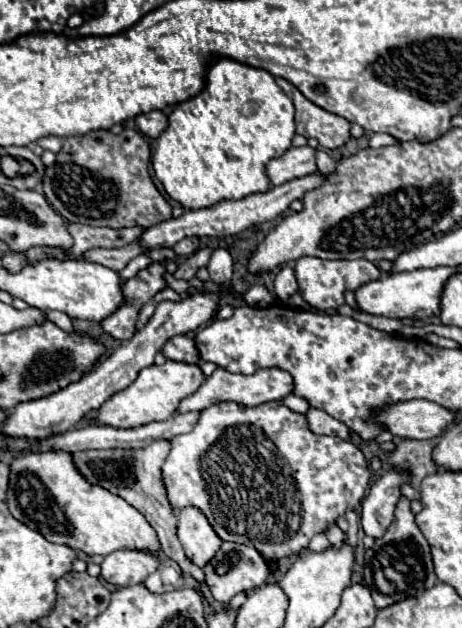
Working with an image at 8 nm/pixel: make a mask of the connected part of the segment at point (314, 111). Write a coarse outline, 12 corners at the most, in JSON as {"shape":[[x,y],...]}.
{"shape":[[284,78],[276,84],[292,98],[296,134],[322,148],[344,146],[350,122],[312,104]]}

